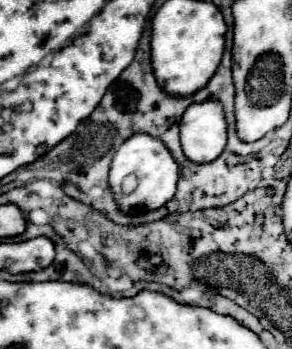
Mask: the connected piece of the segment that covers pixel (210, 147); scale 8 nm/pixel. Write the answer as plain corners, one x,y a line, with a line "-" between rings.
217,100
191,104
181,118
181,148
191,162
213,162
225,150
227,124

